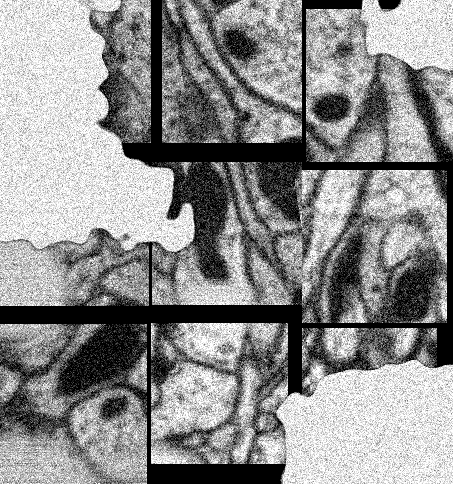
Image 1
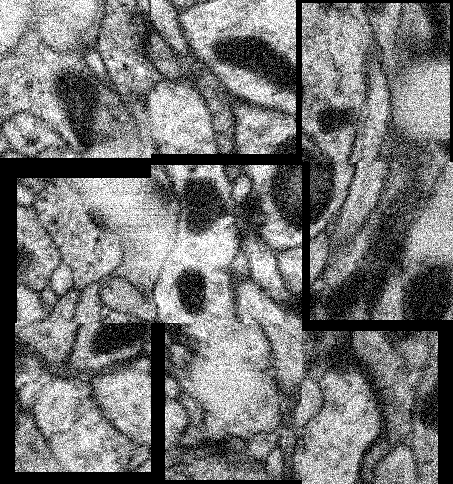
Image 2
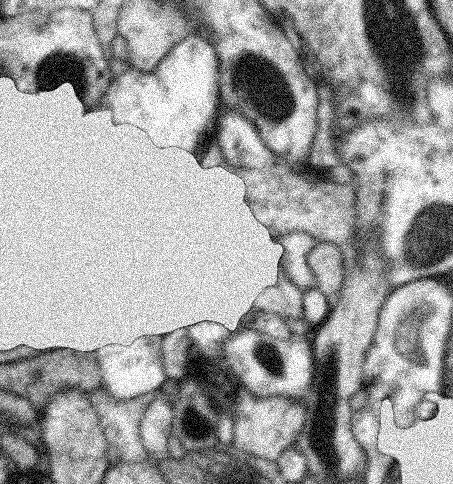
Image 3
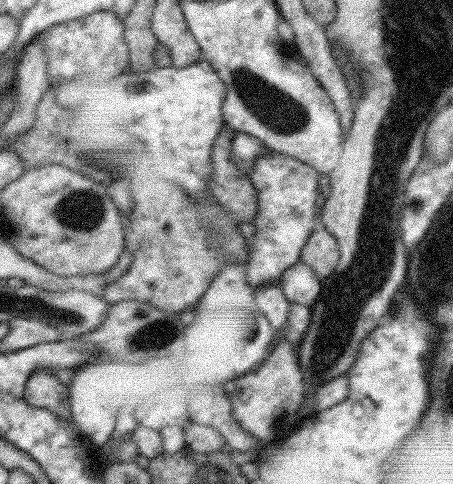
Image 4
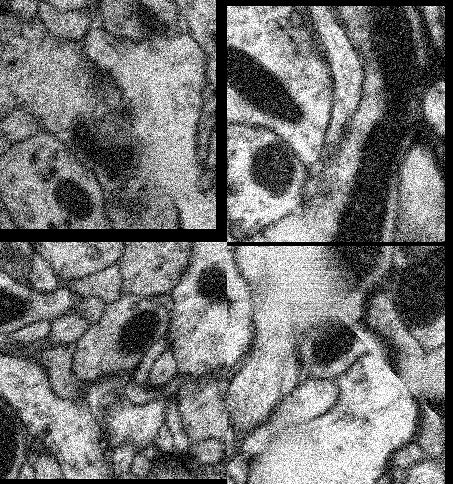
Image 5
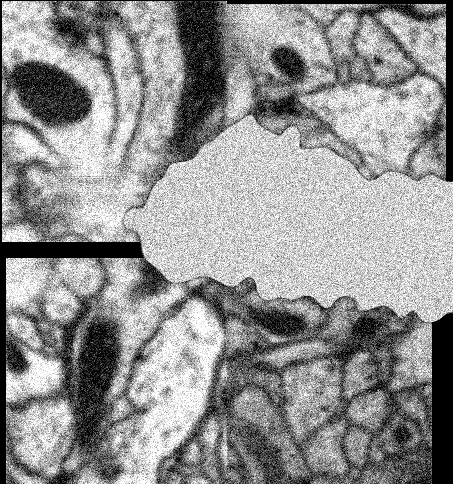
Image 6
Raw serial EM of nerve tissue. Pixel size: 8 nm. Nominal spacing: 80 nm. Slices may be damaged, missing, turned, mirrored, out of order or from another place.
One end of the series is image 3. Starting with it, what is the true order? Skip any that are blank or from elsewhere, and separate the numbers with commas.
3, 6, 4, 5, 2, 1

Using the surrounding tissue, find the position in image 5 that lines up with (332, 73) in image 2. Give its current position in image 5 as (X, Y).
(307, 75)

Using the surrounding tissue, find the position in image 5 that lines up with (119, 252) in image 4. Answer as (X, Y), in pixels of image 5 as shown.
(124, 251)

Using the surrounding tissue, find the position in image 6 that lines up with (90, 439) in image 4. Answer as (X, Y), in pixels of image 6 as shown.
(302, 447)

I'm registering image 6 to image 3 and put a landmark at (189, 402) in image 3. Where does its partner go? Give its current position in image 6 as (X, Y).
(383, 412)

